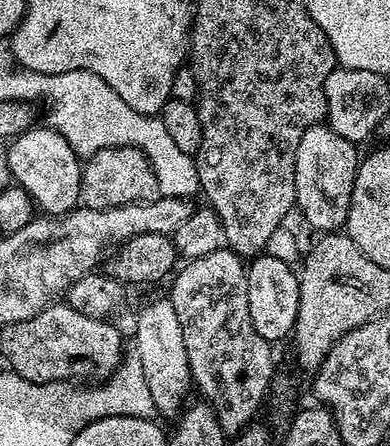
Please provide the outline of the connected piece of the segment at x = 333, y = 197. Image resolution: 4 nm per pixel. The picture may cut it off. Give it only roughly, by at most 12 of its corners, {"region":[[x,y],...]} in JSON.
{"region":[[324,122],[303,133],[304,222],[337,233],[358,148]]}

